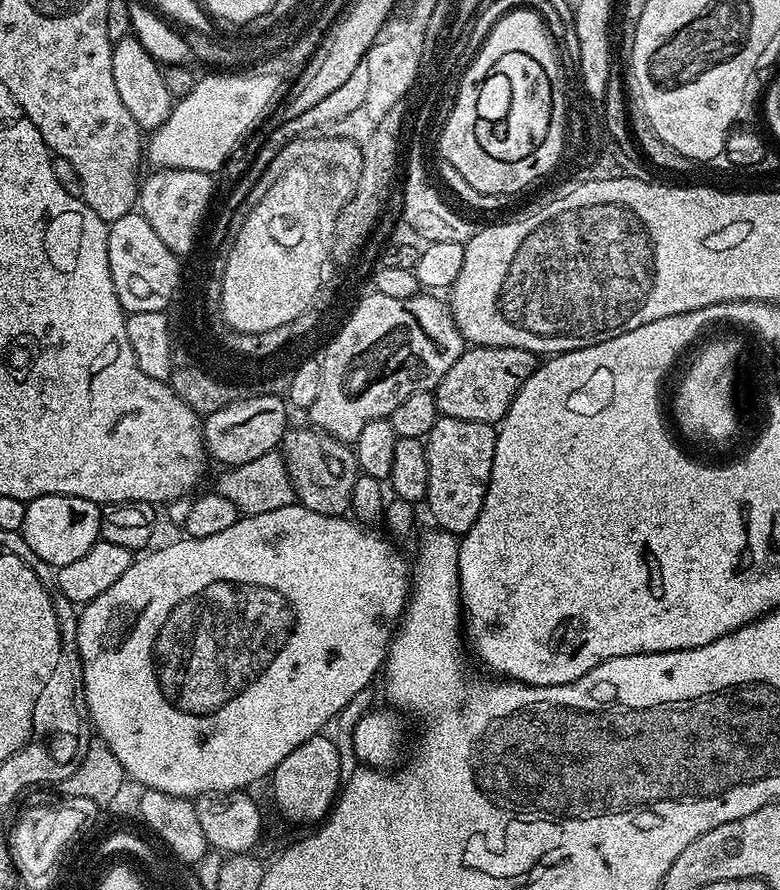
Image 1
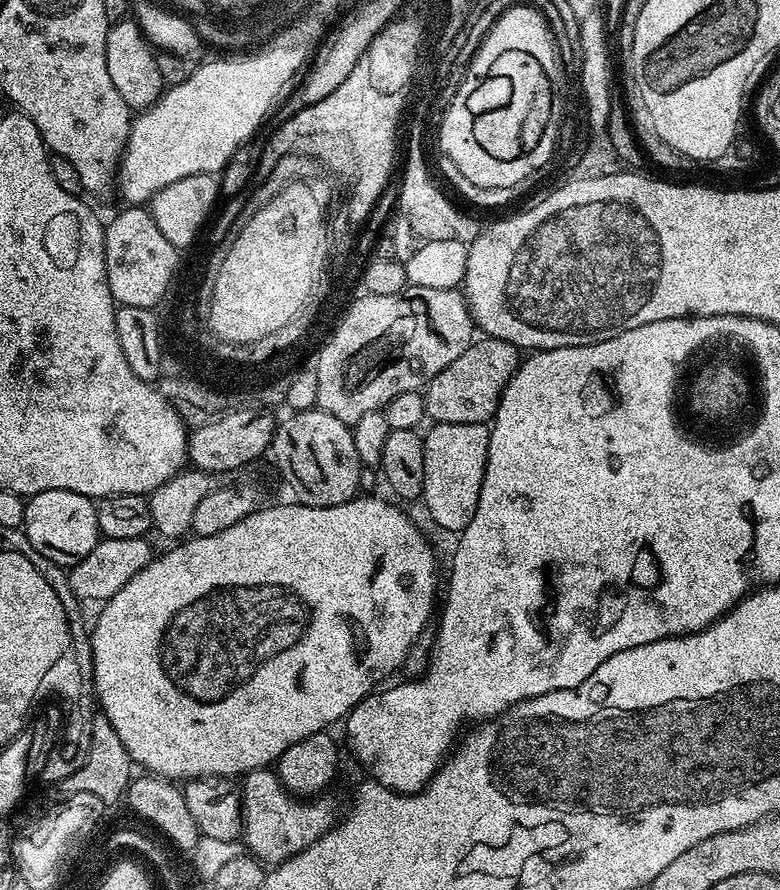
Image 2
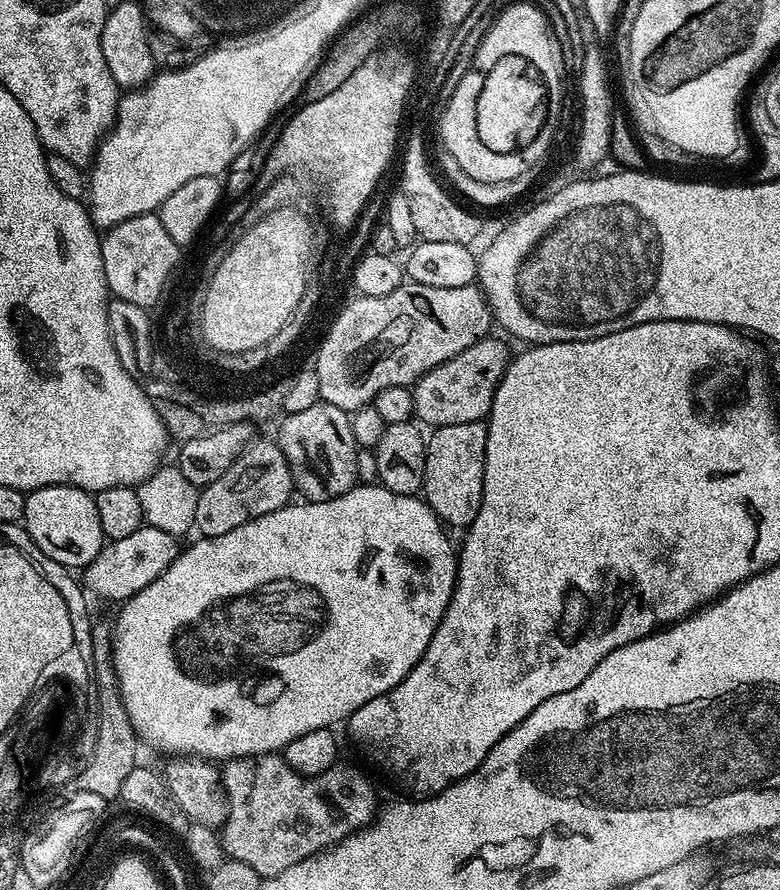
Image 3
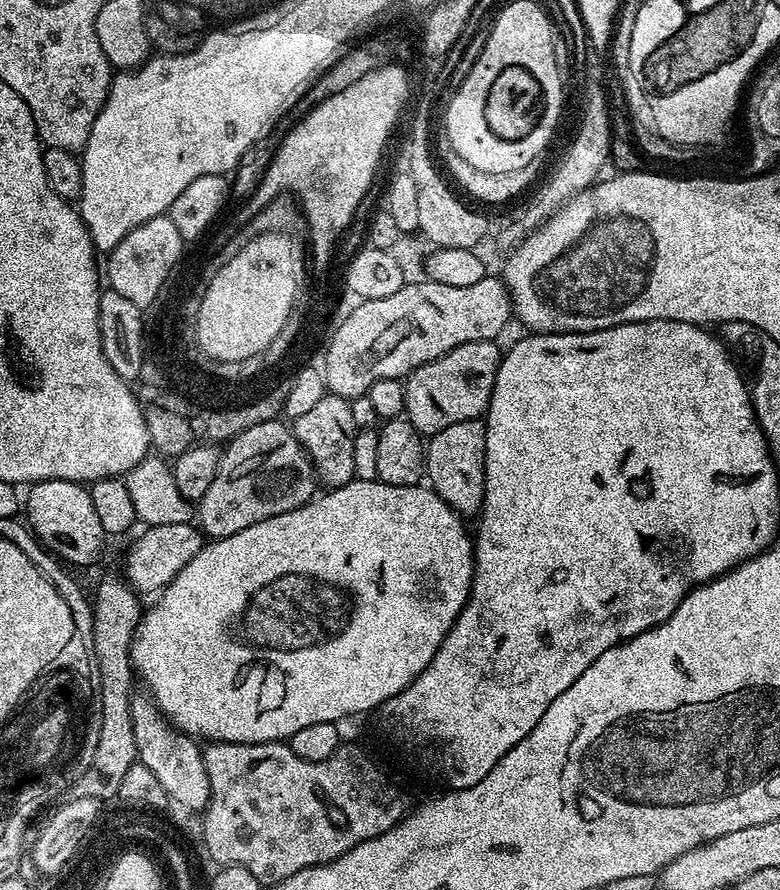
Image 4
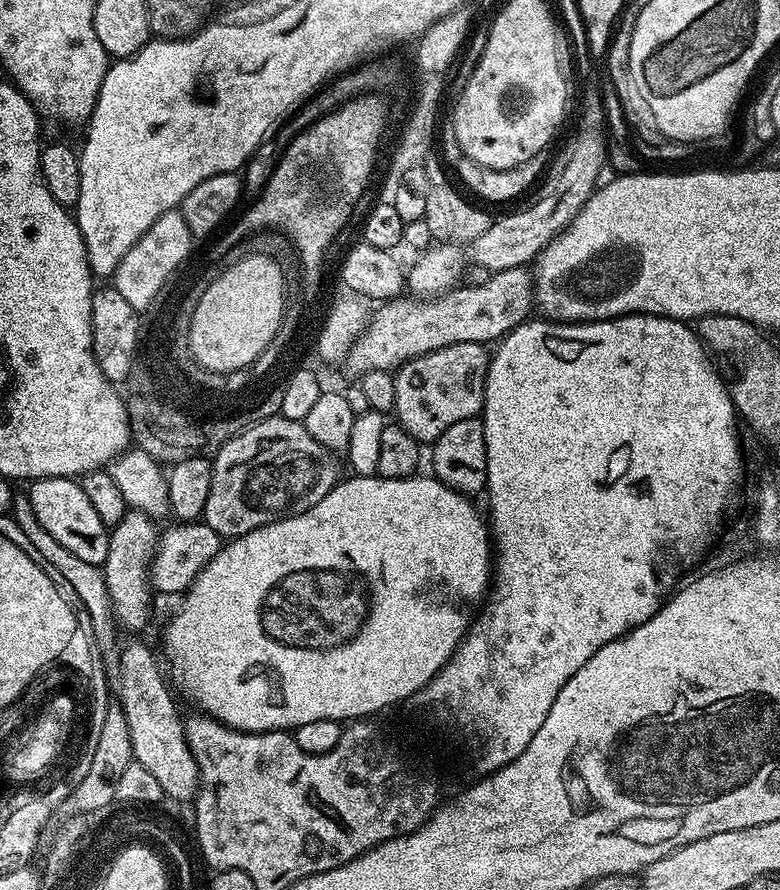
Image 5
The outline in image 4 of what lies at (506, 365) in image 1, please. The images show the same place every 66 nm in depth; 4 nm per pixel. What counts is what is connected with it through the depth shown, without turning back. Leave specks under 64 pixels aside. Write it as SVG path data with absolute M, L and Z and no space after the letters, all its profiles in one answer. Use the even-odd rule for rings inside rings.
M475 340L460 344L442 358L415 368L404 384L404 412L425 437L454 426L454 422L481 419L487 413L496 381L496 365L502 359L499 343Z

